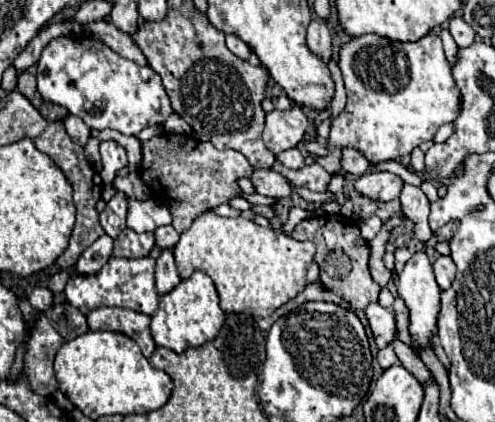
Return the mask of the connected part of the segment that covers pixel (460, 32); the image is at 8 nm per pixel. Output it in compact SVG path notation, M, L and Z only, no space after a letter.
M461 16L451 18L449 32L455 38L457 46L467 46L467 44L473 44L473 40L475 40L475 30Z

